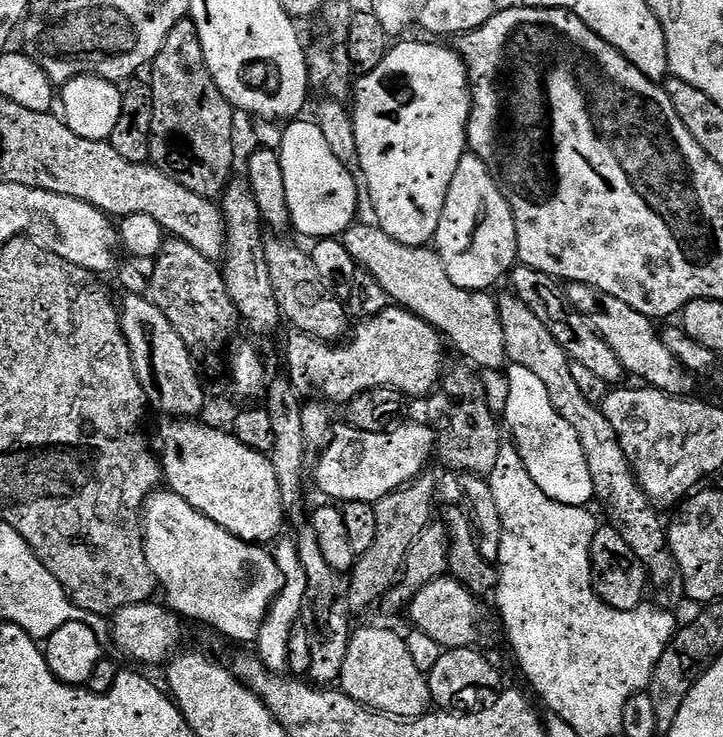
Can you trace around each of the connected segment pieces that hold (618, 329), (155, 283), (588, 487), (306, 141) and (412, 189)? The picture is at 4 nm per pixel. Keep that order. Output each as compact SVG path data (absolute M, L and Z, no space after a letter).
M568 284L566 290L568 307L582 314L582 318L586 318L588 325L603 338L606 346L610 346L610 350L618 354L620 367L629 377L637 376L641 385L662 390L667 396L683 397L685 394L695 393L692 391L695 390L697 381L692 373L684 369L682 362L678 362L678 358L674 358L674 354L666 350L657 325L652 325L655 324L653 317L638 314L634 306L626 306L626 302L614 298L614 294L606 294L606 290L598 290L594 286Z
M172 238L165 243L151 268L147 297L166 314L166 318L170 318L170 326L182 334L189 348L205 348L212 352L231 338L238 317L217 261L202 258L194 246Z
M511 363L507 372L504 414L513 436L511 439L519 451L527 473L548 498L566 506L587 507L588 503L593 503L595 499L595 490L578 434L557 414L546 386L530 370Z
M297 118L283 129L279 149L282 175L286 182L286 206L292 219L291 227L297 228L302 235L309 236L309 241L312 242L340 238L357 219L356 203L360 196L362 200L362 192L353 169L338 162L338 157L330 150L315 119L304 119Z
M401 39L401 44L393 43L388 49L386 58L374 66L374 70L363 73L355 81L354 91L350 97L350 111L354 122L354 138L358 138L358 165L359 175L362 177L363 187L366 189L366 196L372 199L372 208L376 211L375 223L390 238L402 242L406 246L422 248L431 245L436 239L438 230L438 218L442 218L442 206L446 202L446 194L450 190L450 178L454 178L454 170L458 170L458 162L466 155L468 148L468 119L472 113L472 94L468 83L468 68L464 65L464 59L459 52L451 47L443 48L443 43L428 42L432 44L415 44L412 40Z

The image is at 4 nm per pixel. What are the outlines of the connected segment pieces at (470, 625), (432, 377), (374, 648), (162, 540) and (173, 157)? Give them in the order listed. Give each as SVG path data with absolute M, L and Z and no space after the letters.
M441 578L431 580L408 605L406 616L412 619L411 627L429 638L434 638L442 649L476 648L484 632L484 608L479 599L457 580Z
M390 306L382 314L357 323L345 344L331 345L296 332L289 338L284 356L288 359L287 375L297 393L305 394L317 388L325 401L344 406L371 388L392 388L406 398L427 397L446 371L444 348L444 337L426 321L405 308Z
M357 627L353 631L338 684L359 704L373 712L395 716L397 720L415 720L417 716L425 715L432 704L426 673L414 666L405 637L388 628Z
M157 490L148 497L142 512L142 527L144 562L147 571L155 576L162 592L168 595L167 607L185 621L201 620L240 644L251 645L255 642L262 630L262 622L282 586L282 574L276 565L275 555L267 547L248 544L242 538L230 534L225 528L218 526L218 522L194 510L190 502L171 490Z
M185 18L170 30L162 50L150 65L150 87L154 102L154 122L150 134L150 163L153 168L162 170L174 182L186 186L186 190L194 190L194 194L202 194L207 200L223 197L233 179L232 167L236 164L236 120L232 103L214 82L210 70L206 67L206 58L202 54L200 39L196 33L194 22Z

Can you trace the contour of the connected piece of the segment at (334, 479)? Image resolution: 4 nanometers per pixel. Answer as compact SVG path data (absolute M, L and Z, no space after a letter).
M401 422L386 432L363 432L357 428L347 426L337 427L332 434L332 441L319 453L316 464L316 484L320 492L332 502L366 502L375 504L377 500L386 498L386 494L405 488L407 484L425 475L427 466L434 460L436 450L436 436L427 423L407 424Z

